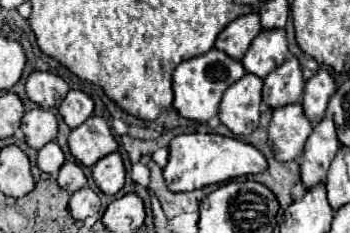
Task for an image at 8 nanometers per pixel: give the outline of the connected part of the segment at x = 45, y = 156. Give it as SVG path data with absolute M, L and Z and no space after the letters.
M51 141L51 143L47 143L45 147L39 149L37 165L39 165L41 171L55 175L61 169L63 163L65 163L65 155L63 155L63 151L61 151L57 141Z

